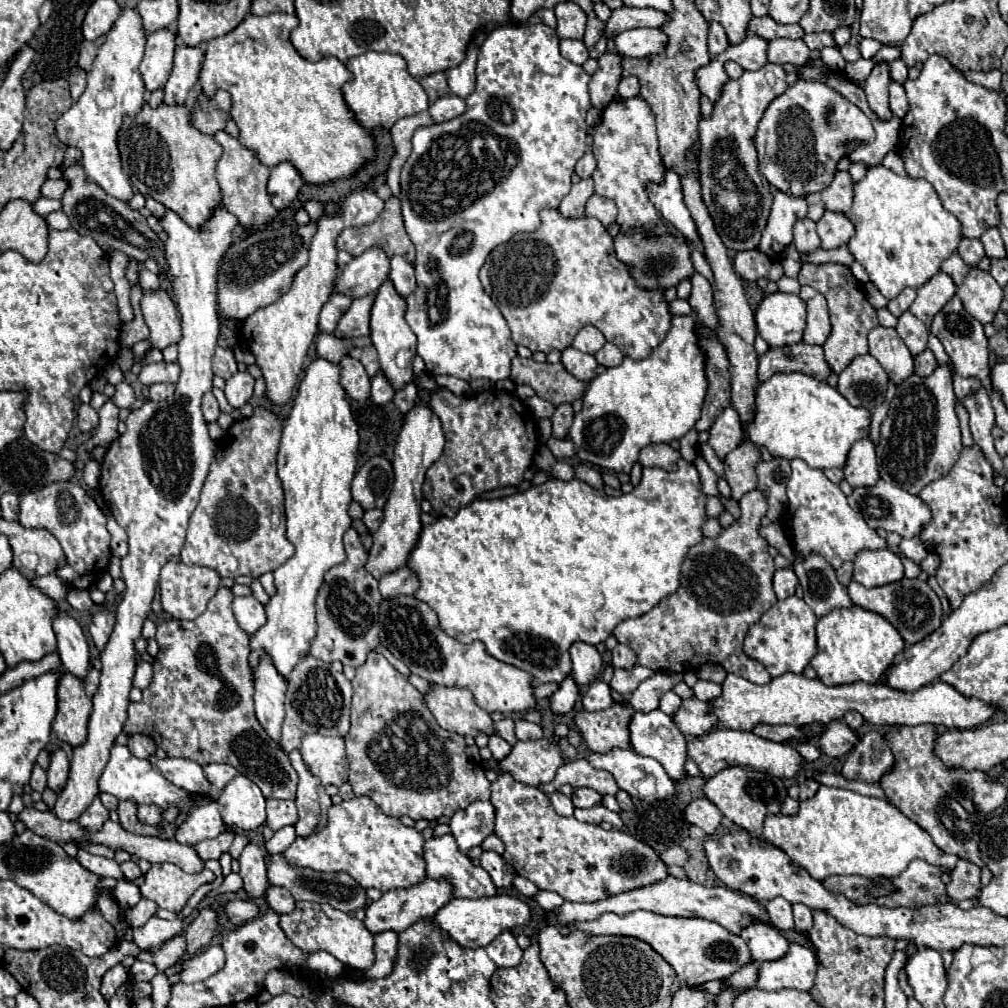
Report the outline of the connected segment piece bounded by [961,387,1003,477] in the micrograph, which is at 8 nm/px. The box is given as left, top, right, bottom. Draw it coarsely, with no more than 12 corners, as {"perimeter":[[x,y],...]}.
{"perimeter":[[985,387],[961,401],[971,415],[973,441],[995,477],[1003,459],[993,447],[995,413]]}

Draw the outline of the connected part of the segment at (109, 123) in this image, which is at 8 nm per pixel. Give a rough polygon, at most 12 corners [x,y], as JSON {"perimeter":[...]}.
{"perimeter":[[123,9],[55,123],[87,181],[129,201],[117,133],[143,107],[145,31]]}

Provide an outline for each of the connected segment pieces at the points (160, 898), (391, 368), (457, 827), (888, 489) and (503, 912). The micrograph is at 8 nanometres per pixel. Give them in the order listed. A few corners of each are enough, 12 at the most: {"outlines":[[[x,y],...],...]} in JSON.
{"outlines":[[[173,863],[145,873],[141,895],[179,913],[209,869],[189,875]],[[385,281],[371,339],[395,391],[413,383],[415,333],[405,299]],[[475,801],[457,811],[449,829],[467,855],[493,833],[495,809]],[[879,481],[849,505],[871,529],[907,539],[933,519],[923,499]],[[513,895],[451,899],[433,925],[467,949],[525,925],[529,907]]]}

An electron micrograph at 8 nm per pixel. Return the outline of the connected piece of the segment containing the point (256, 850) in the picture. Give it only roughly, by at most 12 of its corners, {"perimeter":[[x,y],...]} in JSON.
{"perimeter":[[245,845],[241,879],[249,899],[267,891],[265,851]]}

